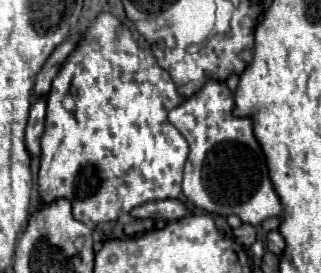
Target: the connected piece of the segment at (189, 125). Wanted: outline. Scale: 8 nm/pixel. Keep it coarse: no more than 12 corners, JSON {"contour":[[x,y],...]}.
{"contour":[[223,82],[169,112],[183,196],[257,226],[283,206]]}

